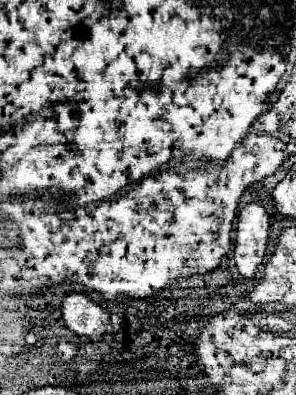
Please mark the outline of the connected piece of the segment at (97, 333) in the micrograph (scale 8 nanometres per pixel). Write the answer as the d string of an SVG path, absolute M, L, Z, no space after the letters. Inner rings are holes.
M74 293L64 297L62 317L66 327L80 337L100 341L104 333L118 333L122 319L108 313L104 305L98 305L86 293Z

